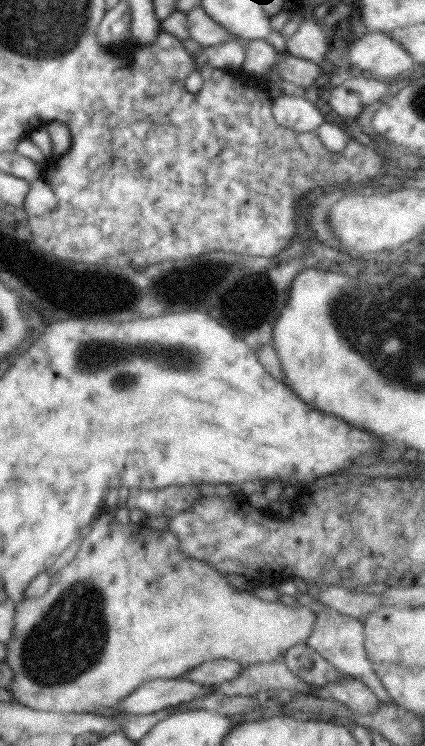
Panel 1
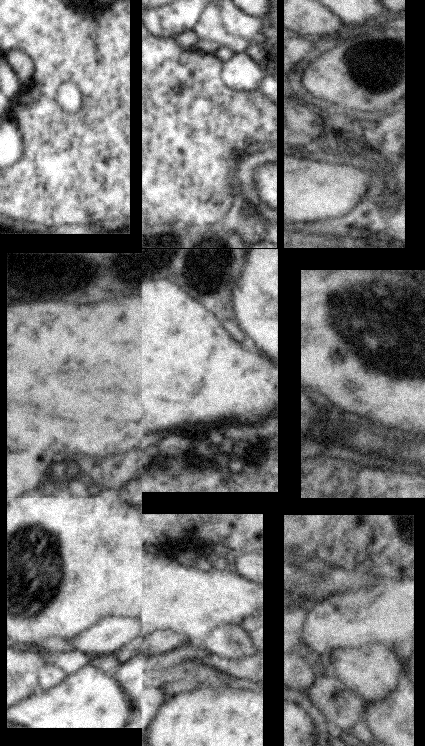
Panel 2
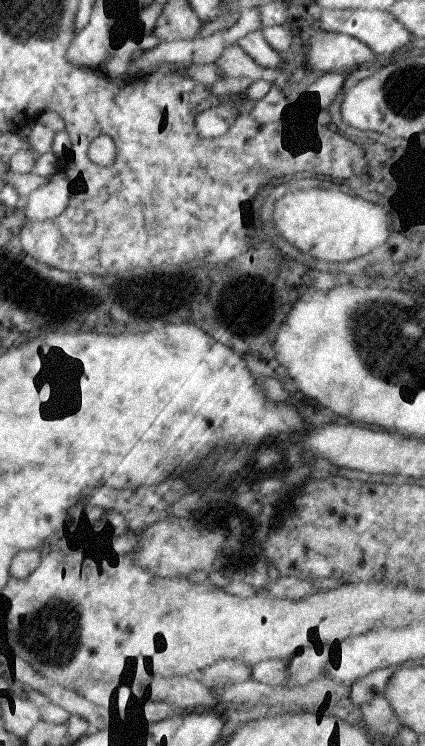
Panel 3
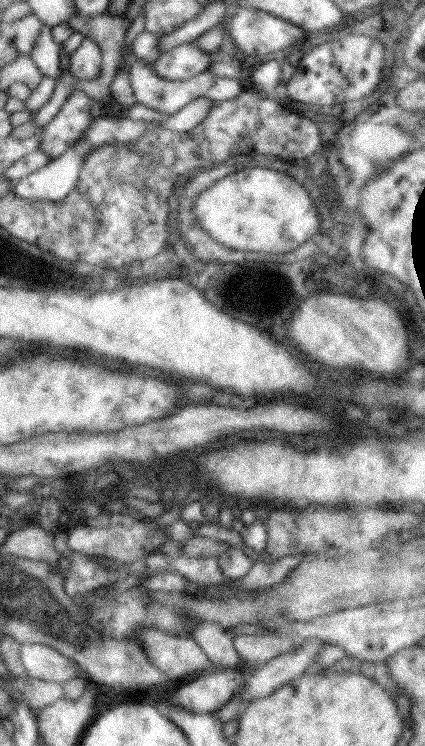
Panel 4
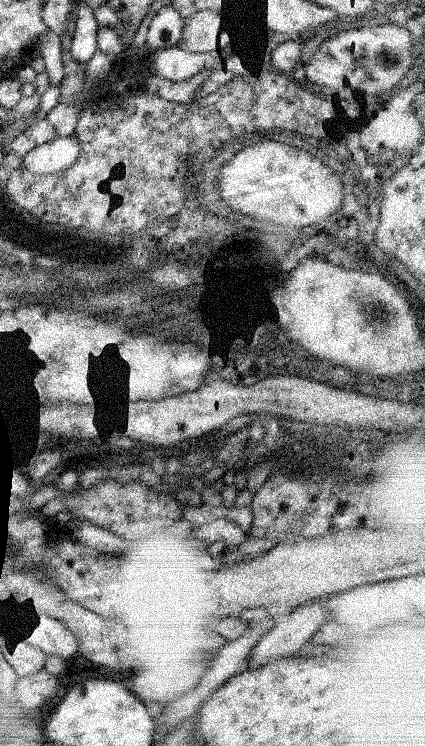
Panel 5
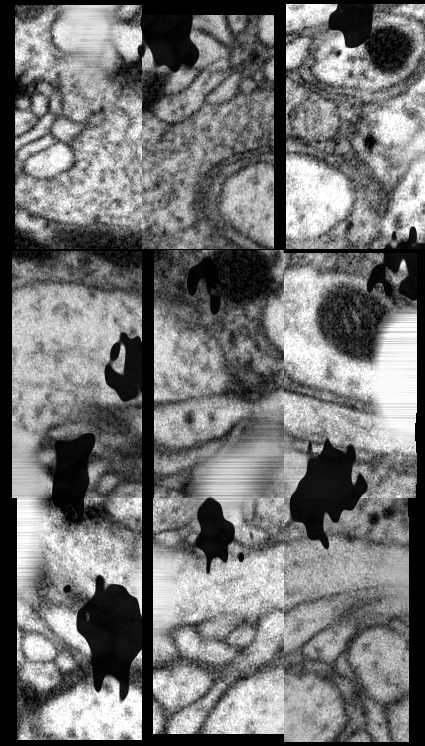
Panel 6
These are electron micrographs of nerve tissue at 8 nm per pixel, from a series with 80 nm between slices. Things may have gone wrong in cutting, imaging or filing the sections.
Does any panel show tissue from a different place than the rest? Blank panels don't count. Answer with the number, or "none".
none

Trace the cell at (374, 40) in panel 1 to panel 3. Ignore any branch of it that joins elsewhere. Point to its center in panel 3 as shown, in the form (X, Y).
(331, 51)

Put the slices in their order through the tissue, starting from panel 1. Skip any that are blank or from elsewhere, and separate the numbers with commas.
1, 2, 3, 6, 5, 4

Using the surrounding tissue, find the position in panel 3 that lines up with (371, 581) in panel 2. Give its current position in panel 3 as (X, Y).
(417, 603)

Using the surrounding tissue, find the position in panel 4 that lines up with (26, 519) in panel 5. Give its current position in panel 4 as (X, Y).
(41, 560)

